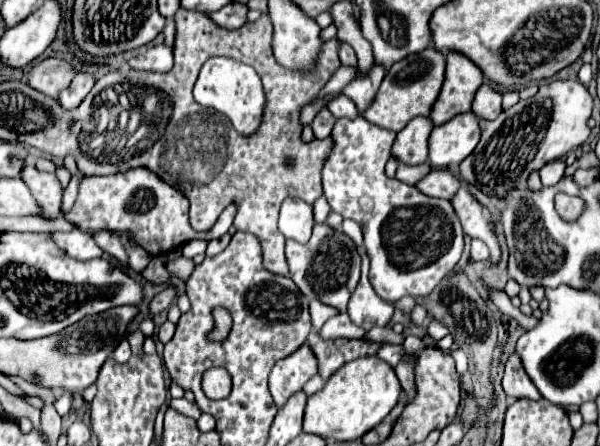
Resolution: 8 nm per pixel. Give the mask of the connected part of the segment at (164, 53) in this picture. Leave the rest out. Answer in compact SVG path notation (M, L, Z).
M157 44L143 50L139 56L131 60L137 70L153 70L153 72L169 72L173 68L173 46Z

